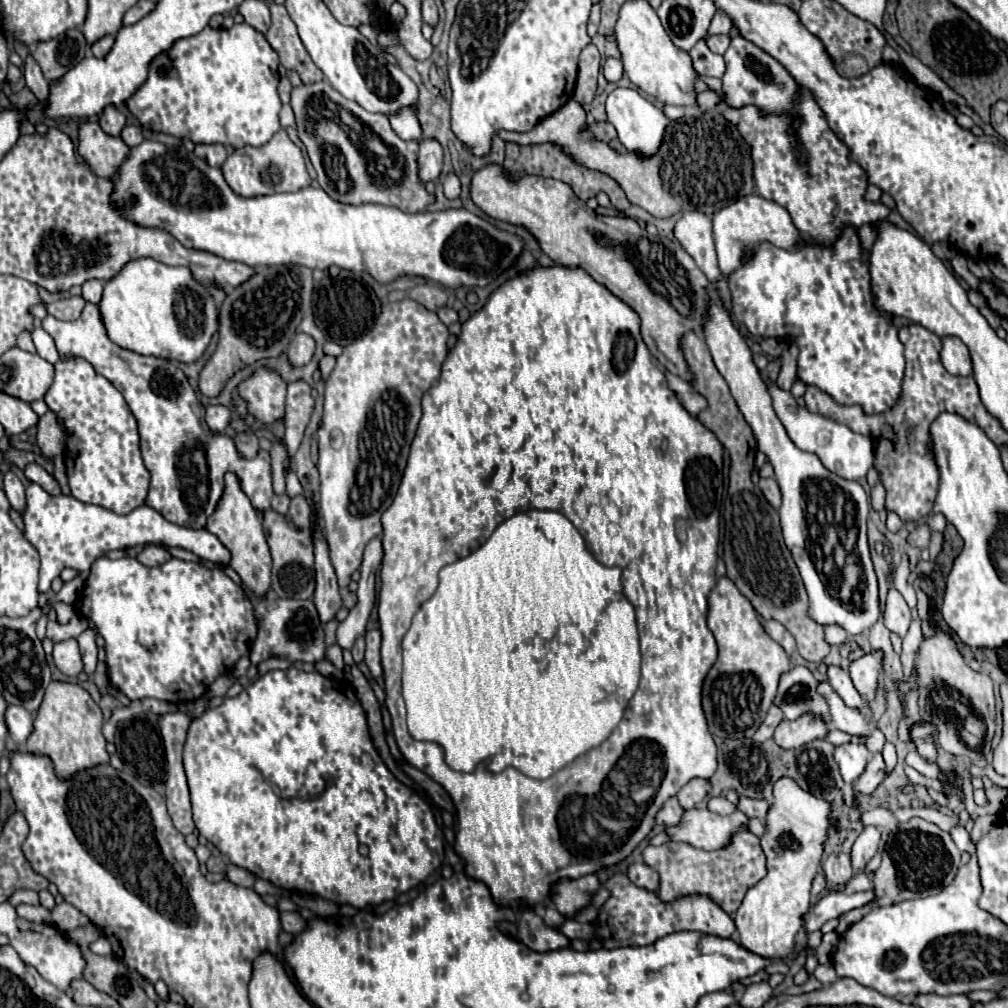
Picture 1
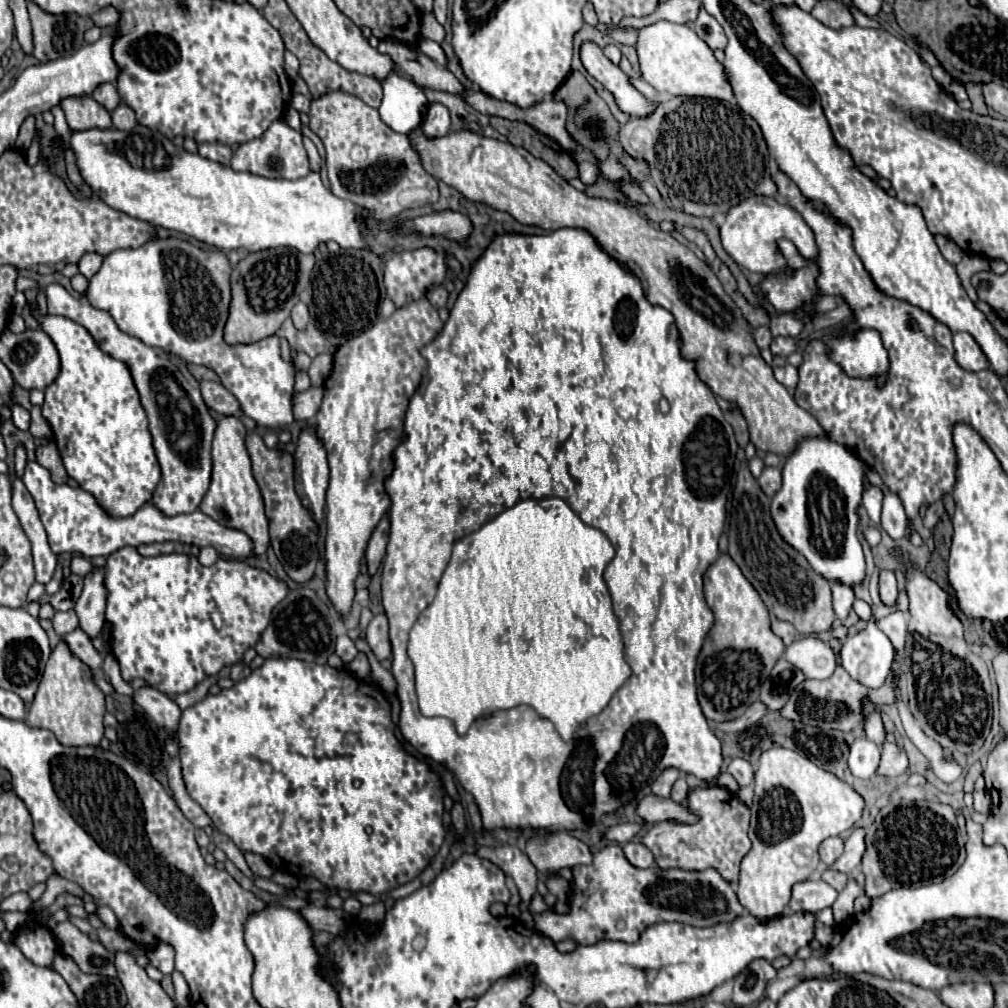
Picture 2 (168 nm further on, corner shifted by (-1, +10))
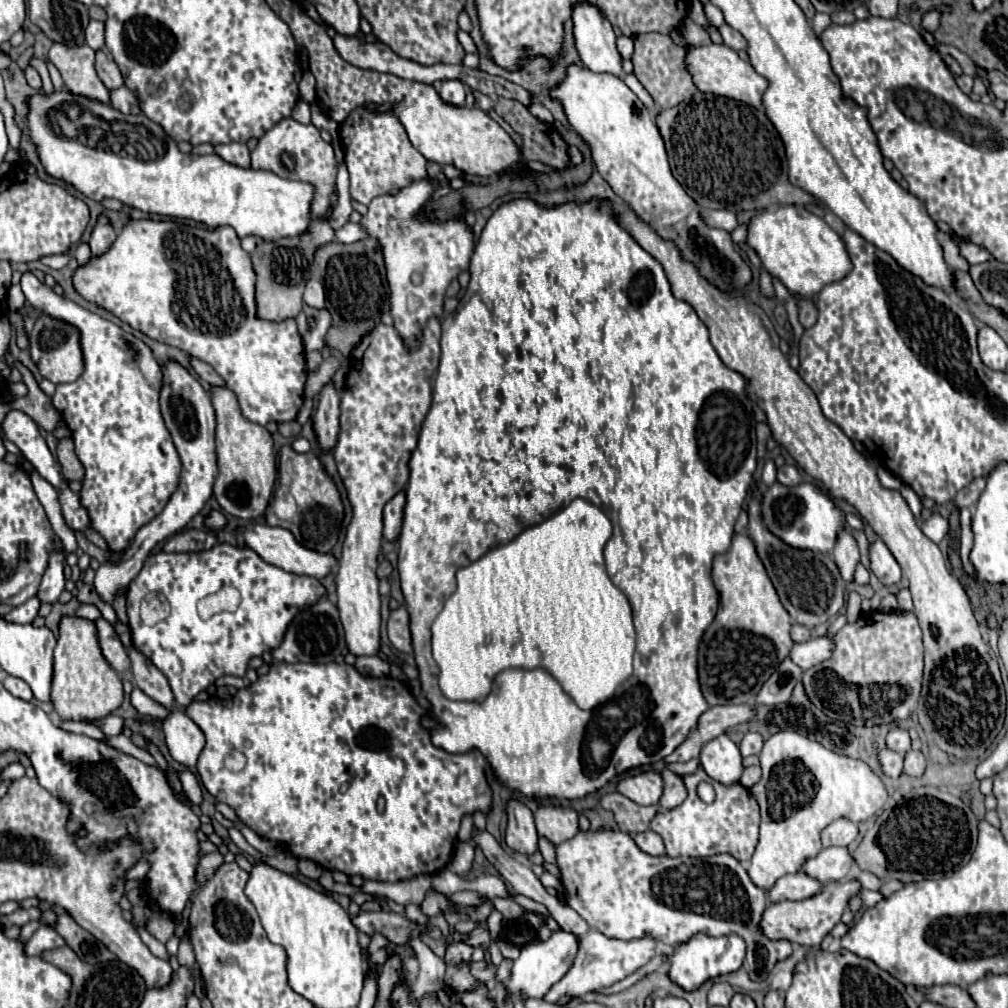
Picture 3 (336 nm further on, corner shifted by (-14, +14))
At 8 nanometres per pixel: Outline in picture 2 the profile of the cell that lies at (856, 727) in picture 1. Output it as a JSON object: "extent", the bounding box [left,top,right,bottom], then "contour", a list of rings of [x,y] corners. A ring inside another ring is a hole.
{"extent":[785,635,837,681],"contour":[[[815,635],[793,641],[793,645],[785,649],[785,659],[795,667],[799,667],[807,679],[819,679],[819,681],[831,677],[833,669],[837,667],[833,649]]]}

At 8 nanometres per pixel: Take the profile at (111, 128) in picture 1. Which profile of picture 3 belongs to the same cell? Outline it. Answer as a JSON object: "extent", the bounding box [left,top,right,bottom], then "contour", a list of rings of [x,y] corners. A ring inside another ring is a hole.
{"extent":[96,51,124,89],"contour":[[[96,51],[96,73],[108,89],[116,89],[116,87],[124,85],[124,79],[122,79],[122,73],[120,73],[118,65],[104,51]]]}

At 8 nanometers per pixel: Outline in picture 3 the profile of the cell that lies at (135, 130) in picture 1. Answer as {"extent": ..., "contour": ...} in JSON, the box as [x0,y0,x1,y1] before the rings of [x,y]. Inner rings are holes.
{"extent":[110,85,140,115],"contour":[[[122,85],[122,89],[110,89],[110,105],[122,113],[132,113],[132,115],[138,115],[140,113],[140,105],[138,105],[138,99],[136,95],[126,89]]]}

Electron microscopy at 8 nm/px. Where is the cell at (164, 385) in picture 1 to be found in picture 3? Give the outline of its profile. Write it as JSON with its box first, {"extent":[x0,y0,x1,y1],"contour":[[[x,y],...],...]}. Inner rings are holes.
{"extent":[94,361,218,603],"contour":[[[168,361],[162,367],[162,373],[164,373],[164,385],[162,385],[162,391],[160,391],[160,407],[162,407],[164,423],[166,423],[166,427],[172,435],[172,441],[174,441],[176,451],[178,451],[180,461],[182,461],[182,477],[180,477],[178,489],[174,491],[174,495],[166,503],[164,511],[136,533],[136,539],[130,545],[130,549],[126,551],[126,555],[122,557],[122,561],[116,563],[116,565],[114,563],[112,565],[102,563],[98,567],[96,577],[94,577],[94,587],[106,603],[112,603],[118,589],[128,585],[140,573],[146,557],[154,551],[154,547],[162,539],[182,531],[182,527],[186,527],[188,521],[204,507],[204,503],[212,495],[212,487],[214,487],[214,481],[216,481],[216,475],[218,475],[216,453],[214,453],[216,421],[214,421],[214,409],[212,409],[212,403],[210,403],[210,395],[188,373],[188,369],[180,367],[176,361]]]}

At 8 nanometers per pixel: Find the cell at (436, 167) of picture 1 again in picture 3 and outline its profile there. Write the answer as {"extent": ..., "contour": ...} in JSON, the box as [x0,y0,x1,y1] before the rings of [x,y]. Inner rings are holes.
{"extent":[440,81,466,107],"contour":[[[442,81],[440,95],[446,103],[462,107],[464,105],[464,95],[466,95],[466,85],[462,85],[462,81]]]}

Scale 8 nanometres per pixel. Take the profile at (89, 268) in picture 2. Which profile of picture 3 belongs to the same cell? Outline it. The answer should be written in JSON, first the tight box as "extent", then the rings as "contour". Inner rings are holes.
{"extent":[88,215,116,255],"contour":[[[100,215],[96,219],[96,225],[94,225],[92,235],[90,235],[90,241],[88,241],[92,253],[94,255],[100,255],[100,253],[108,251],[108,247],[114,243],[114,239],[116,239],[114,227],[110,225],[110,221],[108,221],[106,215]]]}

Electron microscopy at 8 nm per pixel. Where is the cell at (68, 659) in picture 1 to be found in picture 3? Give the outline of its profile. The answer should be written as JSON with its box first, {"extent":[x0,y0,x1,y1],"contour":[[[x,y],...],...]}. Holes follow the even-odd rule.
{"extent":[96,619,130,673],"contour":[[[98,619],[96,621],[98,627],[98,641],[100,641],[100,649],[102,655],[106,657],[106,661],[118,671],[124,673],[130,669],[130,659],[126,653],[126,647],[122,645],[118,633],[114,631],[114,627],[106,621],[106,619]]]}

